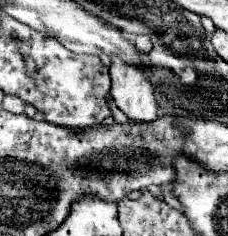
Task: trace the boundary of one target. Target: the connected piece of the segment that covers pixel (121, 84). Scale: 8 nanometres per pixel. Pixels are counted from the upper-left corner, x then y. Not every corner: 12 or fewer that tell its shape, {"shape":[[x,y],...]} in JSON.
{"shape":[[111,65],[111,95],[131,121],[157,119],[155,91],[135,65]]}

